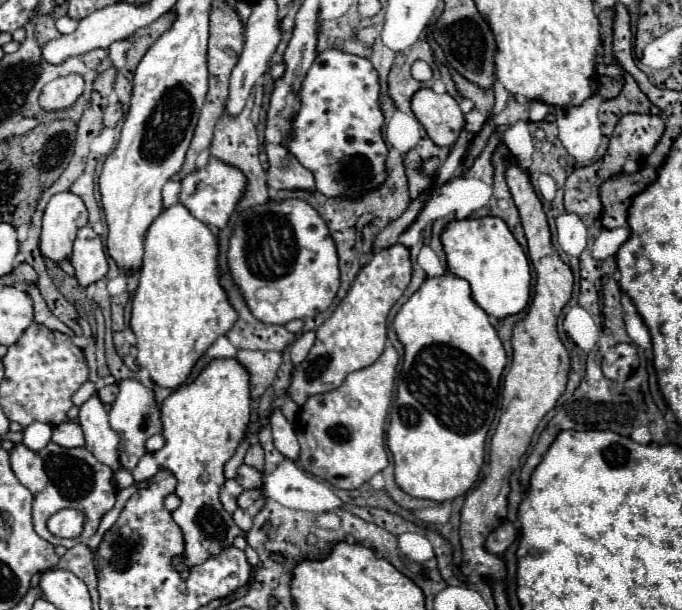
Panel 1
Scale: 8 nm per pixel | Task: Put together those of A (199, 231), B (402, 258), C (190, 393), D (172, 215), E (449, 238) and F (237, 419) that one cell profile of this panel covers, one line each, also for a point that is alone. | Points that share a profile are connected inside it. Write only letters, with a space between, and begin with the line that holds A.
A D
B
C F
E

